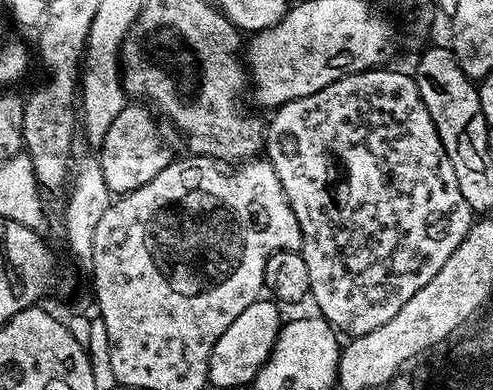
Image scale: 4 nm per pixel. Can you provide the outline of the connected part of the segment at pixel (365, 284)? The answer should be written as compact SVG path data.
M389 67L371 68L365 72L357 72L351 76L340 78L324 90L316 90L316 94L308 94L304 98L296 98L287 104L281 104L273 113L274 116L264 128L264 156L276 170L276 178L280 178L280 186L292 206L292 214L296 214L296 222L302 231L302 257L308 266L308 282L310 296L319 308L321 319L327 320L339 333L353 338L363 336L388 322L388 318L400 314L400 306L416 294L436 274L440 274L440 266L456 254L456 246L464 242L476 214L468 206L464 194L460 194L460 182L456 178L456 170L452 170L452 162L440 142L440 134L436 134L436 126L432 122L432 114L428 114L428 106L420 98L420 90L416 86L413 75L402 72L389 72Z

